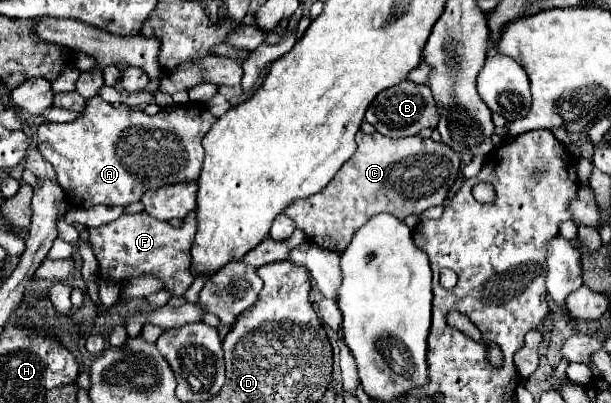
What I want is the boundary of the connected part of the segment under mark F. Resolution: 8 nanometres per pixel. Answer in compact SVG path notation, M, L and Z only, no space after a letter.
M196 210L184 218L182 228L172 228L168 222L160 222L146 212L140 214L122 214L110 224L100 228L90 228L90 244L100 264L100 274L112 278L114 282L128 282L144 272L152 272L164 280L166 290L174 296L182 296L194 282L190 246L198 230Z

